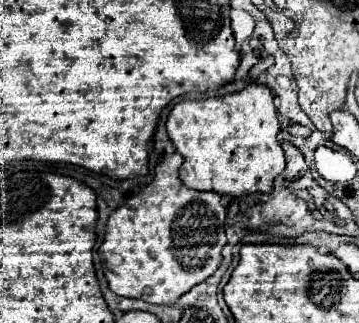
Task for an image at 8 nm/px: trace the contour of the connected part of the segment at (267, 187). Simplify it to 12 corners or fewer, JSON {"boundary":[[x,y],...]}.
{"boundary":[[273,95],[177,103],[181,183],[271,193],[285,169]]}

